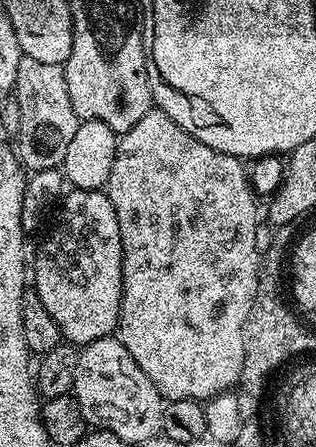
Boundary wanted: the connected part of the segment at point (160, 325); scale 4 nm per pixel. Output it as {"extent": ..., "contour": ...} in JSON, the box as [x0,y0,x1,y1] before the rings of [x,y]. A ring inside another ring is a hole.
{"extent":[105,107,261,403],"contour":[[[152,107],[148,113],[141,115],[141,120],[138,123],[133,123],[133,127],[129,127],[129,131],[125,131],[117,143],[117,155],[113,159],[113,171],[109,171],[109,179],[105,186],[105,192],[113,203],[113,211],[117,215],[117,227],[121,235],[121,251],[123,252],[123,298],[121,299],[121,307],[119,308],[119,327],[117,336],[121,344],[125,347],[125,351],[129,351],[129,355],[133,355],[133,359],[137,363],[137,367],[141,367],[141,371],[145,371],[145,375],[149,375],[149,379],[153,383],[153,387],[157,387],[159,394],[168,402],[172,401],[197,401],[206,403],[212,397],[216,397],[218,393],[226,393],[234,390],[239,383],[239,376],[241,375],[241,367],[245,359],[245,347],[243,346],[243,328],[247,322],[247,316],[251,314],[251,308],[255,305],[255,299],[259,296],[259,258],[260,254],[257,251],[257,239],[255,232],[257,227],[261,224],[261,209],[255,206],[257,201],[257,194],[251,188],[251,183],[248,181],[248,170],[245,168],[244,162],[240,158],[217,151],[213,147],[209,147],[205,143],[201,143],[201,139],[197,139],[193,135],[189,135],[189,131],[185,131],[185,127],[181,127],[176,121],[165,112],[165,110],[158,107]]]}

